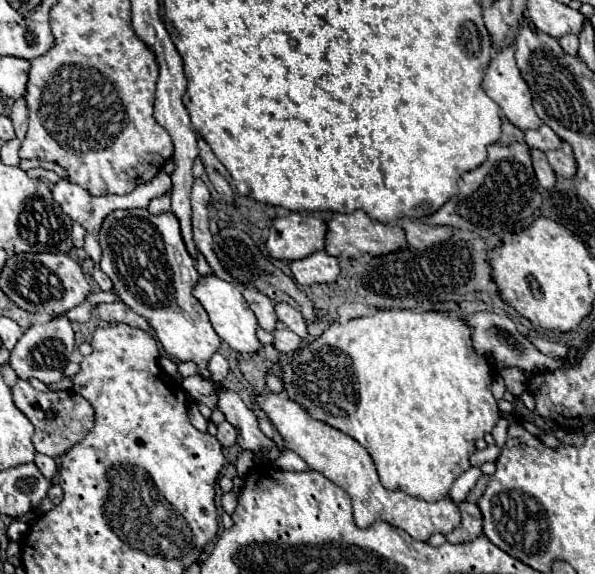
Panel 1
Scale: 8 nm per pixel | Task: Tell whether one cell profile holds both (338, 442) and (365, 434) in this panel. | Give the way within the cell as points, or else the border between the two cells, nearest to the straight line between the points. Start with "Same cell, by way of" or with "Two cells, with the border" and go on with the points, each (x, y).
Two cells, with the border (310, 415), (313, 419), (324, 421), (331, 425), (331, 427), (342, 431), (345, 435), (356, 439), (371, 455), (377, 472)

